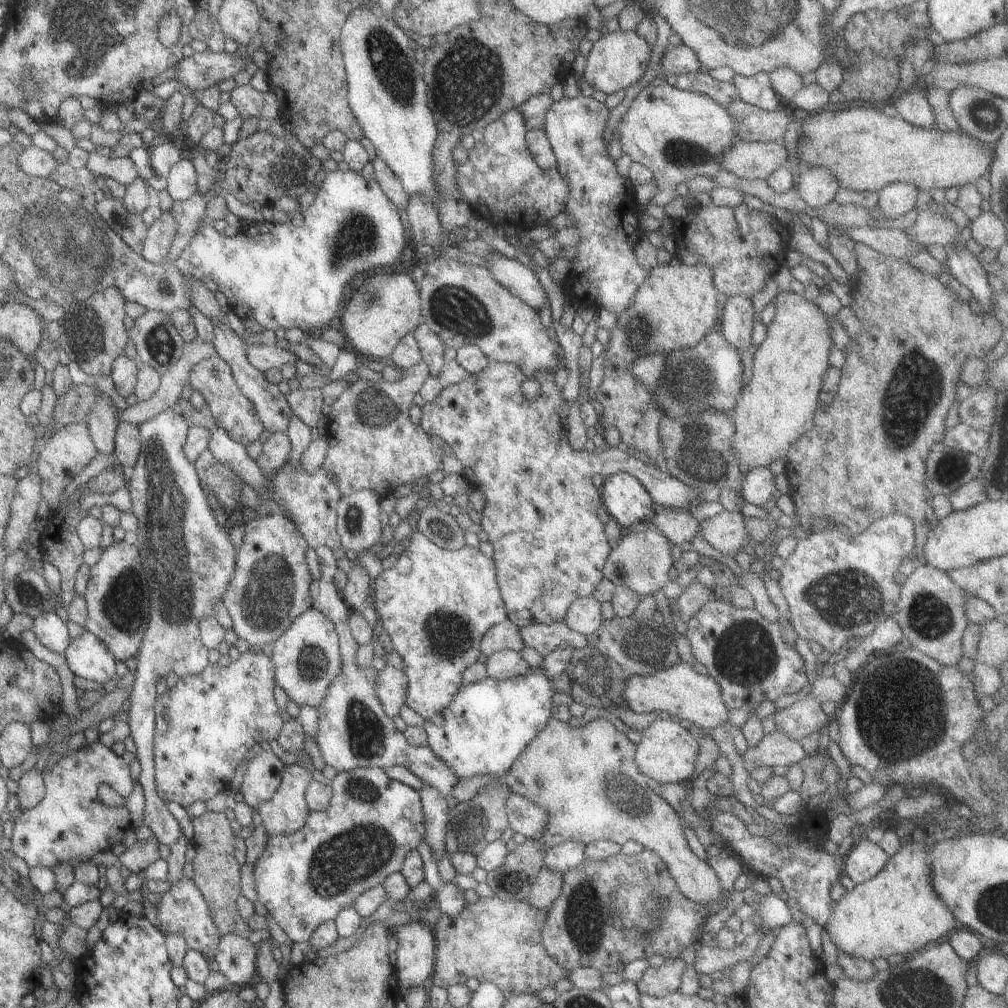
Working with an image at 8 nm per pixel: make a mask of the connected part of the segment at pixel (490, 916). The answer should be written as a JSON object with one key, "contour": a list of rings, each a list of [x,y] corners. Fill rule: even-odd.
{"contour":[[[495,896],[478,897],[473,904],[464,904],[463,910],[455,916],[440,914],[432,926],[435,938],[435,956],[431,982],[435,986],[447,988],[451,985],[464,984],[468,978],[475,978],[479,983],[488,981],[495,984],[506,1000],[515,994],[537,994],[543,988],[553,987],[560,978],[566,978],[568,970],[559,966],[541,946],[541,930],[545,926],[546,910],[531,908],[525,901],[504,901]]]}

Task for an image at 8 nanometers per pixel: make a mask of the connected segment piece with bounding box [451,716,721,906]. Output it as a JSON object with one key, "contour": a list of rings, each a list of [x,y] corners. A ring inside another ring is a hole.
{"contour":[[[609,716],[597,717],[584,726],[578,727],[572,727],[568,722],[559,722],[549,717],[543,728],[535,734],[535,738],[519,752],[505,774],[501,776],[485,774],[459,779],[459,782],[453,786],[451,797],[457,803],[469,802],[476,790],[483,788],[489,782],[505,784],[510,793],[522,796],[531,804],[537,804],[547,814],[545,830],[538,838],[543,848],[553,848],[566,840],[577,840],[584,845],[596,840],[609,840],[609,842],[622,845],[627,840],[633,840],[661,858],[677,890],[685,898],[703,906],[715,904],[717,900],[721,900],[721,886],[719,886],[715,872],[705,861],[699,860],[687,848],[681,816],[667,802],[659,798],[658,794],[642,783],[638,768],[633,762],[634,750],[635,745],[625,737],[625,733],[615,729]]]}

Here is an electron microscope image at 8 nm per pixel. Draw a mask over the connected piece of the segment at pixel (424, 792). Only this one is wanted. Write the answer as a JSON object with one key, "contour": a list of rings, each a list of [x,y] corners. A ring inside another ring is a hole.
{"contour":[[[422,784],[418,790],[423,816],[423,842],[430,848],[433,859],[440,859],[445,853],[443,838],[447,826],[447,813],[449,808],[445,797],[441,796],[435,788]]]}

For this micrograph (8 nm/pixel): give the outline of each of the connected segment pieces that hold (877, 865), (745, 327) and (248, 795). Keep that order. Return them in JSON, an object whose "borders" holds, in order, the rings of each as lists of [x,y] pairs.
{"borders":[[[[861,839],[854,843],[842,858],[842,873],[853,884],[861,884],[875,876],[887,862],[888,856],[878,843]]],[[[741,295],[727,297],[721,308],[721,318],[716,328],[725,338],[725,342],[739,352],[751,349],[753,313],[750,298]]],[[[262,751],[247,762],[242,782],[238,789],[241,800],[249,808],[257,808],[257,804],[265,802],[275,794],[279,786],[284,765],[272,751]]]]}

